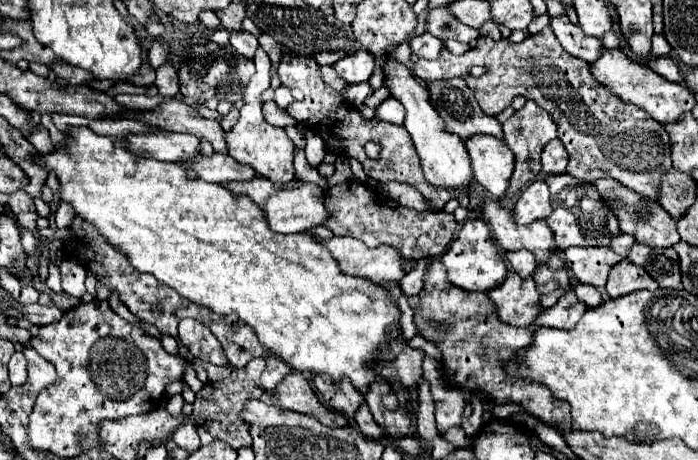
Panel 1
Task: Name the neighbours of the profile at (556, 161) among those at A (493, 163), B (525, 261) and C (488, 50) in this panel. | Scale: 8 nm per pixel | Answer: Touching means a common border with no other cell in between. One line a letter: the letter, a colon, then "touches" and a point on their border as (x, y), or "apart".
A: apart
B: apart
C: touches (565, 150)

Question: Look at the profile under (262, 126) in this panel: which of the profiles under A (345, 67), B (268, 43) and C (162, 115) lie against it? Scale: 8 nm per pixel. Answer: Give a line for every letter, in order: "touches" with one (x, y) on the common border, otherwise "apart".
A: apart
B: touches (267, 55)
C: touches (226, 143)

